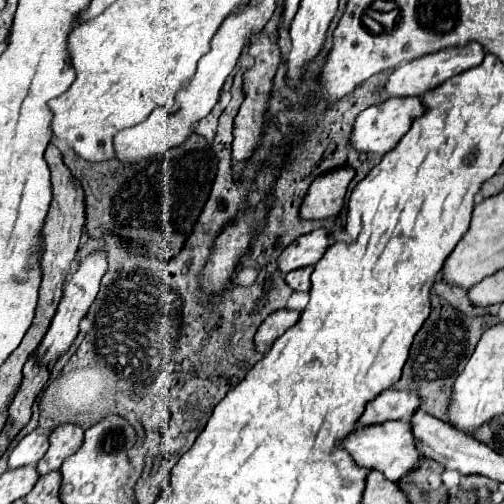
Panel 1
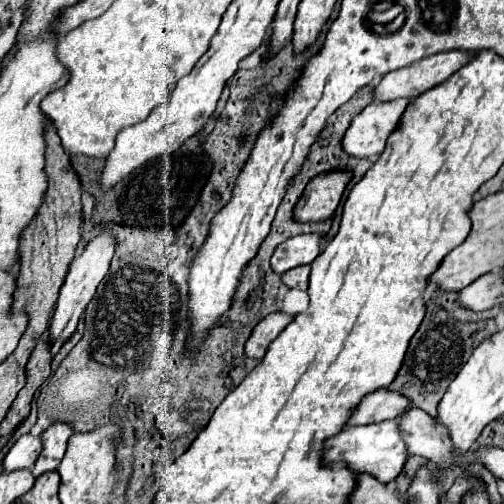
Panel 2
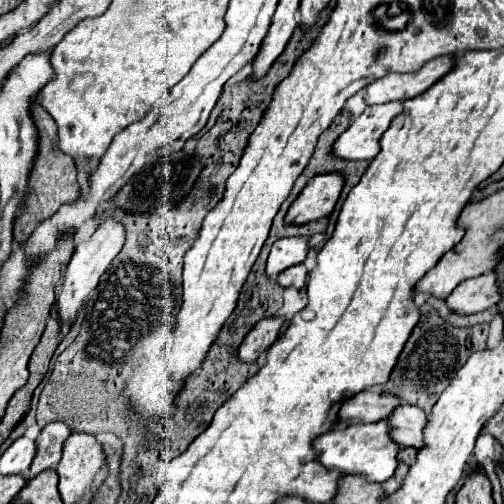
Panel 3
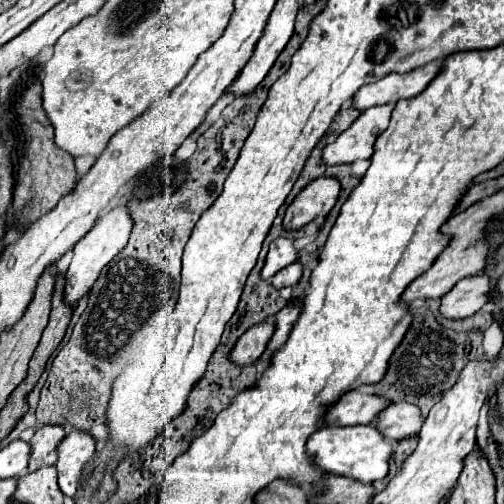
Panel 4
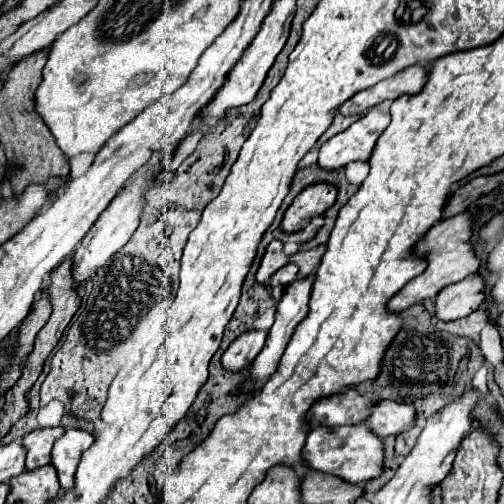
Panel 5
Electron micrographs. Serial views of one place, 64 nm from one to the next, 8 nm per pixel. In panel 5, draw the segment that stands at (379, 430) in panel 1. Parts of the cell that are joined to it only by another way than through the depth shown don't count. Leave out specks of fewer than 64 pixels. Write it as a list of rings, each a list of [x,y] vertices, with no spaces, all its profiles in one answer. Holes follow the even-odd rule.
[[[338,426],[338,428],[312,428],[302,448],[302,458],[312,470],[336,474],[348,482],[368,482],[378,478],[384,472],[384,444],[382,440],[366,426]]]

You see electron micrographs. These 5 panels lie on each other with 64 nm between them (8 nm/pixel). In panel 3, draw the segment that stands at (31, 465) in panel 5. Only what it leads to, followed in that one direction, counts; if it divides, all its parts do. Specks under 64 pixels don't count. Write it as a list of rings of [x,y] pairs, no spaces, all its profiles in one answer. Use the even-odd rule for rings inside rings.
[[[52,422],[40,432],[40,436],[36,440],[38,452],[30,466],[30,478],[38,476],[40,472],[44,472],[48,468],[58,466],[58,462],[62,458],[62,444],[70,436],[70,432],[72,430],[64,422]]]

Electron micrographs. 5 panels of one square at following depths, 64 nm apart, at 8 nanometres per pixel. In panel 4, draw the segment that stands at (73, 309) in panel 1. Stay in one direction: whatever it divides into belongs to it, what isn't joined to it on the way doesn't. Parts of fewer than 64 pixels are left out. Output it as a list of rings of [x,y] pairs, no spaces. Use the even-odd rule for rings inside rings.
[[[116,206],[106,216],[102,216],[94,224],[94,228],[76,244],[76,248],[72,250],[74,258],[70,262],[70,268],[68,268],[66,276],[64,276],[64,280],[66,280],[66,284],[64,284],[64,302],[66,304],[76,306],[78,300],[90,292],[90,288],[96,282],[96,278],[100,276],[102,268],[126,246],[130,230],[132,230],[132,220],[130,220],[128,210],[124,206]]]

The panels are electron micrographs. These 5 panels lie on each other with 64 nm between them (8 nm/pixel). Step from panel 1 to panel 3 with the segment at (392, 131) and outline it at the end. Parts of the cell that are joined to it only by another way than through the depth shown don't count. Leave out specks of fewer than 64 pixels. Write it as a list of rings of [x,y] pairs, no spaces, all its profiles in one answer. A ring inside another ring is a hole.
[[[388,102],[380,106],[366,106],[366,110],[352,120],[346,132],[334,144],[334,154],[344,160],[372,160],[380,152],[380,136],[388,130],[392,118],[402,112],[402,102]]]

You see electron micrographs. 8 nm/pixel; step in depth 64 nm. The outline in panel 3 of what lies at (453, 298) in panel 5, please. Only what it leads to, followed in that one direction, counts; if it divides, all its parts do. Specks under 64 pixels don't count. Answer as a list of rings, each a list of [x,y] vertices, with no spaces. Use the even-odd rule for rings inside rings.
[[[486,272],[482,276],[462,282],[448,298],[446,304],[458,314],[476,314],[500,302],[500,288],[496,282],[496,272]]]

